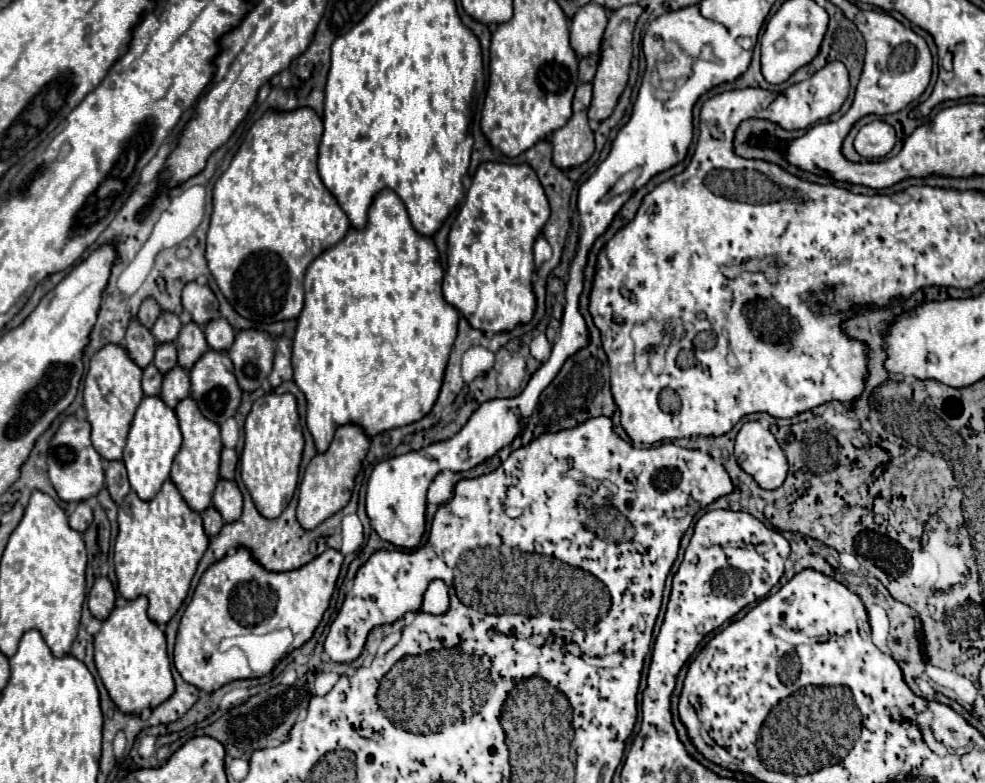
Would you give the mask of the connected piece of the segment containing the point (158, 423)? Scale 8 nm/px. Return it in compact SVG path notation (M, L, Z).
M158 396L144 398L136 410L128 442L124 448L124 464L128 470L130 486L140 500L150 502L158 494L160 486L170 478L170 466L180 450L180 444L182 444L182 434L174 410L168 408Z

